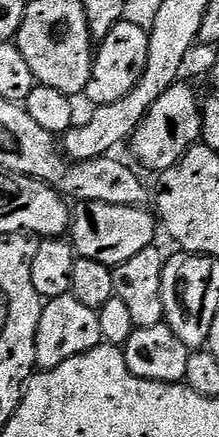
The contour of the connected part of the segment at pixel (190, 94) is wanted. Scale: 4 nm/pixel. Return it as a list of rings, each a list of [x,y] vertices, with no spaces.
[[[180,81],[157,97],[157,105],[145,113],[141,125],[131,136],[129,148],[135,154],[134,162],[140,168],[148,167],[151,171],[162,173],[177,165],[177,161],[181,161],[181,157],[185,157],[185,153],[196,146],[202,137],[203,108],[200,96],[195,96],[194,89],[186,81]]]

